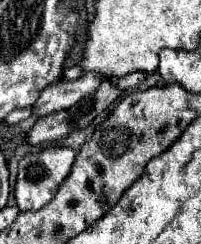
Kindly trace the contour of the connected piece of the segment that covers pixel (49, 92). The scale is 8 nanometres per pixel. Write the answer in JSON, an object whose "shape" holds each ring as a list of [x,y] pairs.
{"shape":[[[87,72],[87,74],[83,74],[81,78],[77,78],[73,82],[59,80],[59,82],[47,86],[43,90],[43,94],[39,96],[39,102],[35,102],[33,114],[47,116],[47,114],[57,112],[57,110],[67,110],[73,104],[77,104],[81,98],[85,98],[87,94],[97,90],[101,80],[103,78],[99,74]]]}

